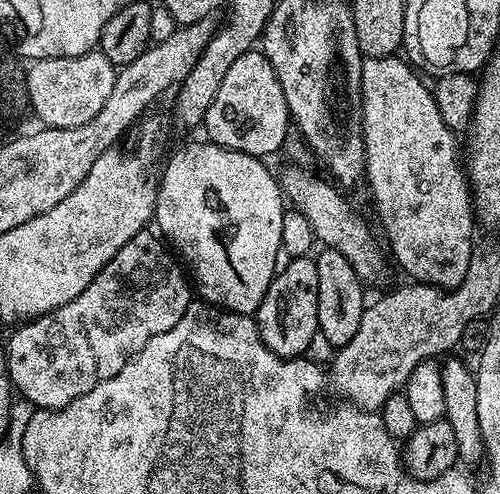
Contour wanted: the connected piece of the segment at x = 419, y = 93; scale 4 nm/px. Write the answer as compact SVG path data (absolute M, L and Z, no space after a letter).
M399 55L383 56L374 58L373 56L365 59L362 66L362 102L364 111L362 119L364 122L364 176L368 184L372 187L372 198L376 202L376 208L380 211L380 220L384 223L384 228L388 231L388 242L392 246L391 259L400 263L400 268L406 275L412 276L413 281L421 284L432 284L436 288L456 288L466 278L466 270L470 266L470 258L474 251L472 245L472 220L474 224L474 205L472 202L472 190L468 183L468 173L462 163L462 148L456 145L458 140L457 133L442 122L442 114L438 114L436 98L431 87L428 88L419 80L417 69L408 63L407 59Z

